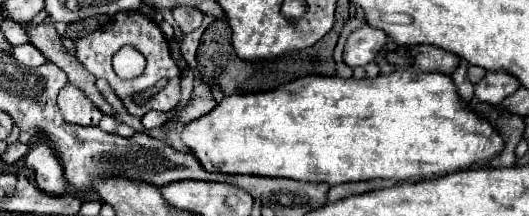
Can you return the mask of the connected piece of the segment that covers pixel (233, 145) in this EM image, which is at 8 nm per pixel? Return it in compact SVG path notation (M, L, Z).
M408 67L374 79L308 75L272 91L230 95L208 115L190 121L182 139L208 171L288 177L306 183L326 183L330 187L370 179L406 181L412 177L448 175L468 169L482 159L494 159L502 151L502 135L458 95L450 75L416 75Z

